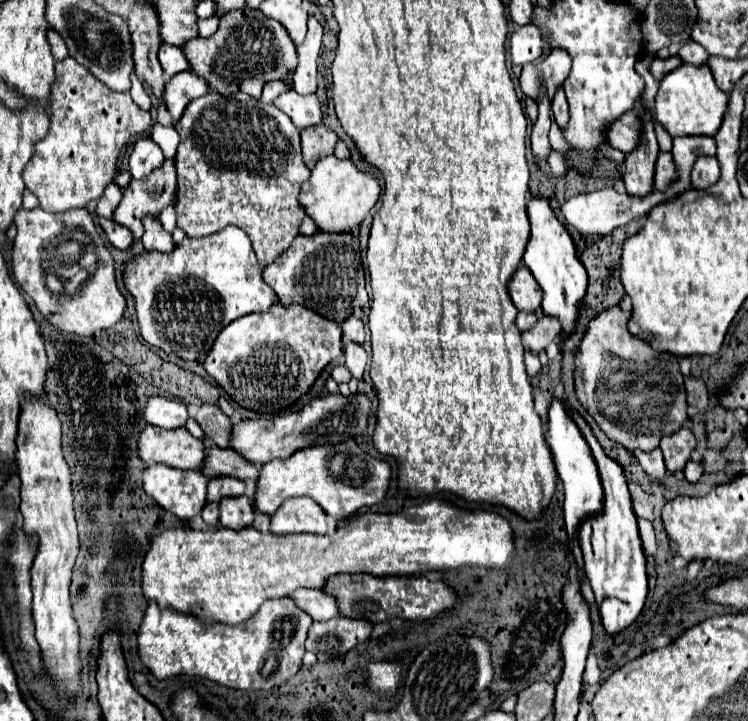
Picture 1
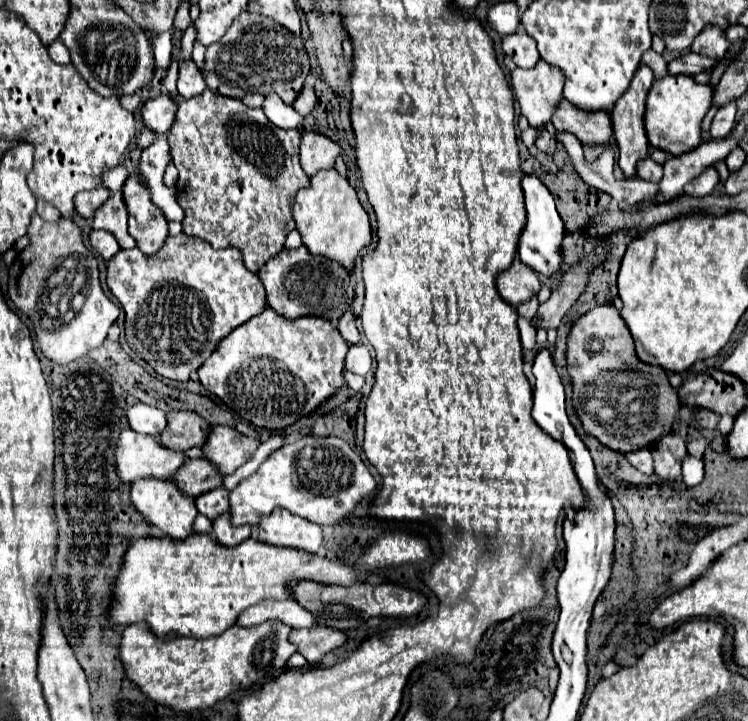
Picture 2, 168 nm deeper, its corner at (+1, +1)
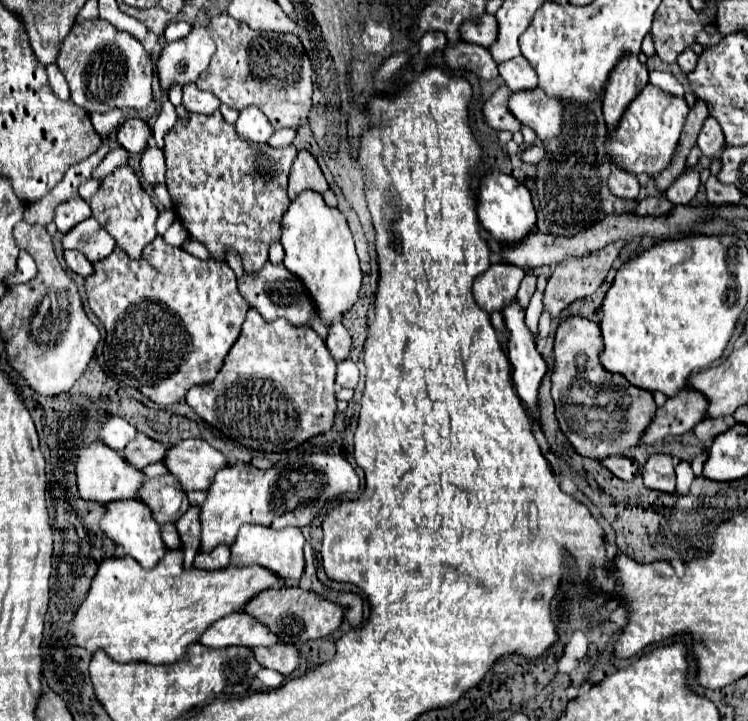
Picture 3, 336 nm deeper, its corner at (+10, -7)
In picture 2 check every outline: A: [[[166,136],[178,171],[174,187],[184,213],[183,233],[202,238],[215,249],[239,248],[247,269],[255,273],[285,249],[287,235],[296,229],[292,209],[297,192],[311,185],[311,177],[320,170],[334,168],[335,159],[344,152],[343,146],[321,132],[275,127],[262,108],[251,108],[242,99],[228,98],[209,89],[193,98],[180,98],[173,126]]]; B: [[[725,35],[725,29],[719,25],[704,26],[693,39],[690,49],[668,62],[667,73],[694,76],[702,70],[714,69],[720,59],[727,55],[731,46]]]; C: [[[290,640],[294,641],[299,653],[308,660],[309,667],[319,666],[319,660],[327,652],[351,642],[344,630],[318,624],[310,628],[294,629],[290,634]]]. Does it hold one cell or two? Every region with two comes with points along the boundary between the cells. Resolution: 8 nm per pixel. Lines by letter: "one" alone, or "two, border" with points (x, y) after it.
A: two, border (302, 132), (298, 152), (299, 162), (302, 170), (310, 177)
B: two, border (689, 50), (704, 56), (718, 61)
C: one

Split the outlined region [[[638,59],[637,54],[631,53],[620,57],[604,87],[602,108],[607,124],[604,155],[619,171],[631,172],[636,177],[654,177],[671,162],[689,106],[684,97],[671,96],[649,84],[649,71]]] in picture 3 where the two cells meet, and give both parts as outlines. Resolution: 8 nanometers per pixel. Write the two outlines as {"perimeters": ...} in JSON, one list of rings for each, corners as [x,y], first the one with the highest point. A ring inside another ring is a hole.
{"perimeters":[[[[637,54],[623,55],[610,72],[602,93],[607,131],[616,127],[626,107],[649,83],[649,71],[638,59]]],[[[646,84],[634,101],[626,107],[618,124],[605,134],[604,155],[619,168],[631,175],[654,177],[666,169],[678,145],[689,106],[684,97],[671,96],[654,84]]]]}

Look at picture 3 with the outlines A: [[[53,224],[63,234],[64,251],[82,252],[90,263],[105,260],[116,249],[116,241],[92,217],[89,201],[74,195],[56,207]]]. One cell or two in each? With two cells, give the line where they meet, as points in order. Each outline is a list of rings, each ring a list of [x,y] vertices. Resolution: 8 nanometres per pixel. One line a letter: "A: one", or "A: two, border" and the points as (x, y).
A: two, border (91, 217), (77, 223), (63, 234)

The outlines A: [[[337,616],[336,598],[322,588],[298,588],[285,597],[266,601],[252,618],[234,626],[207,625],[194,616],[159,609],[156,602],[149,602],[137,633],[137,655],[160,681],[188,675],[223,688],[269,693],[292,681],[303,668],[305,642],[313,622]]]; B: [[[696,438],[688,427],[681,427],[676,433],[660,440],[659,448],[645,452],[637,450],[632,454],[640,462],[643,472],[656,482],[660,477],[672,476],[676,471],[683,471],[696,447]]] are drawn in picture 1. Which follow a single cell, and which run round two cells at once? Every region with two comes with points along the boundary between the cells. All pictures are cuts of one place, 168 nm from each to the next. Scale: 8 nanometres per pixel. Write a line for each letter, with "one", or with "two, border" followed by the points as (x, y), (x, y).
A: two, border (286, 596), (300, 608), (313, 621)
B: two, border (659, 447), (663, 461), (668, 474)

